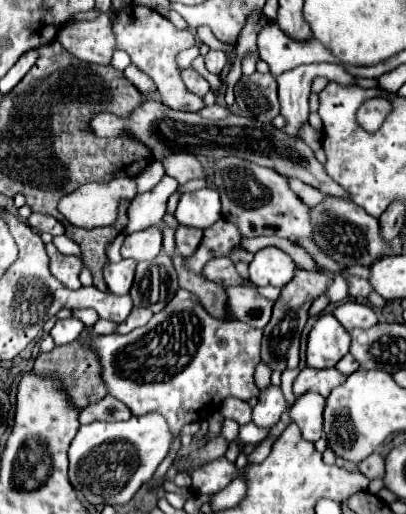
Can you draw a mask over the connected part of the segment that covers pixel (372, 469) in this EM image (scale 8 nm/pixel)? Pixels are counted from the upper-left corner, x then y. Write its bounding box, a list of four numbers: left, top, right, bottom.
[359,453,385,479]

